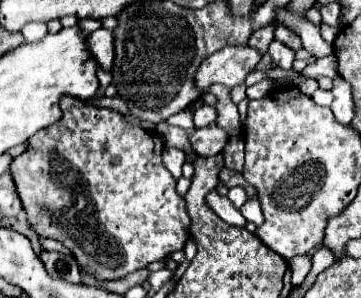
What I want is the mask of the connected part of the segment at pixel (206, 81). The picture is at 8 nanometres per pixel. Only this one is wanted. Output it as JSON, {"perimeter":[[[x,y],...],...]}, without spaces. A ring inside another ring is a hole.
{"perimeter":[[[226,45],[200,63],[200,69],[196,71],[196,87],[208,89],[208,85],[214,83],[222,83],[228,87],[242,85],[244,77],[254,71],[260,57],[262,55],[248,45]]]}

